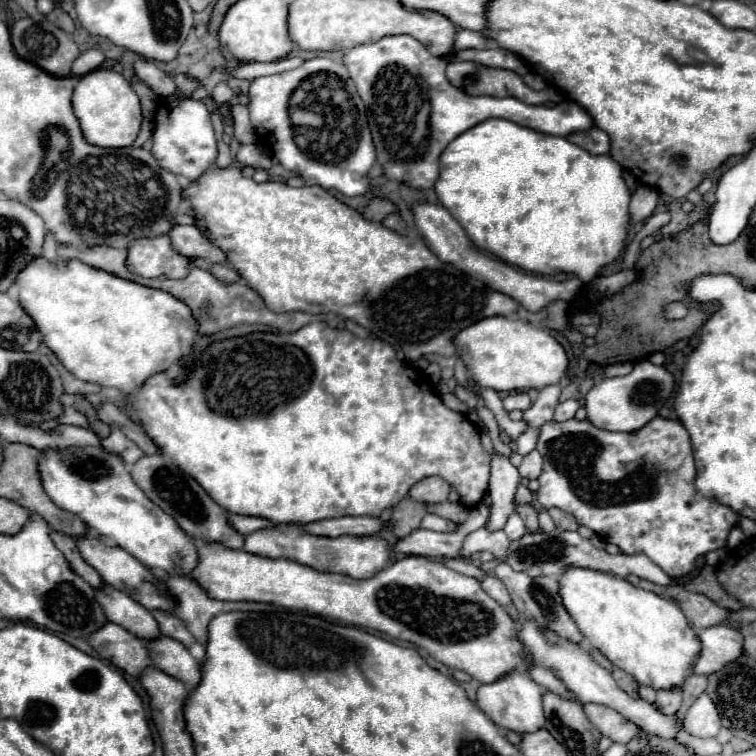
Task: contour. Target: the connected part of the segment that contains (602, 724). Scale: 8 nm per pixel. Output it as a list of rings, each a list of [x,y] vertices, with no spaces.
[[[586,703],[584,705],[586,717],[592,721],[592,725],[604,735],[610,737],[616,743],[628,743],[632,739],[640,737],[640,727],[622,717],[618,711],[606,707],[606,705],[594,705]]]

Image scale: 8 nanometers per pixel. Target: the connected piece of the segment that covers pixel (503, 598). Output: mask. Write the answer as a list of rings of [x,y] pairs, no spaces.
[[[488,575],[488,577],[482,581],[482,587],[484,587],[486,593],[490,593],[490,597],[494,597],[502,607],[508,607],[508,605],[512,603],[512,597],[510,597],[508,589],[504,587],[504,583],[502,583],[498,577]]]

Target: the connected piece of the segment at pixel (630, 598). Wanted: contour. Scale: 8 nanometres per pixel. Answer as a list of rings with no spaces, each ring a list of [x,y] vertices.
[[[568,569],[560,577],[560,589],[562,601],[584,639],[606,655],[614,667],[634,677],[638,685],[678,689],[694,673],[702,643],[674,601],[638,589],[612,573],[592,569]]]

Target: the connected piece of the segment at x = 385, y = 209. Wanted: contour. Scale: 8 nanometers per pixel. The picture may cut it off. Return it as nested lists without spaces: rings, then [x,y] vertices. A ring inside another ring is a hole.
[[[372,197],[368,207],[364,209],[364,217],[368,221],[382,221],[386,215],[390,215],[392,211],[396,211],[396,205],[390,199],[384,197]]]

